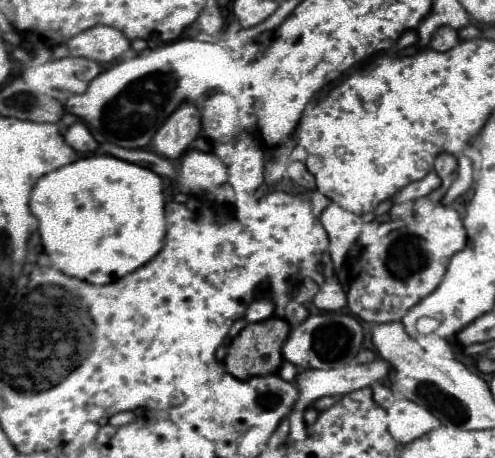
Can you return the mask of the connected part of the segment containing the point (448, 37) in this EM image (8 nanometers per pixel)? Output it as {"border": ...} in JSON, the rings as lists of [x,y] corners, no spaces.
{"border":[[[440,27],[434,33],[430,47],[436,49],[436,51],[450,51],[456,43],[458,43],[458,31],[452,29],[452,27]]]}

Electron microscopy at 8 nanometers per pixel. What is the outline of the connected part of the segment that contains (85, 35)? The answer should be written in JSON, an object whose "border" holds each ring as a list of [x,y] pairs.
{"border":[[[96,25],[72,37],[66,47],[72,57],[86,57],[106,65],[120,59],[130,49],[130,41],[114,27]]]}

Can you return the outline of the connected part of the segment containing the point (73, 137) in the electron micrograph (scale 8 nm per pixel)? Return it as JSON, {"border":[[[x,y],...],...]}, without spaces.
{"border":[[[74,123],[68,127],[68,131],[64,133],[66,143],[76,149],[78,153],[94,153],[98,149],[96,139],[92,137],[92,133],[84,127],[84,123]]]}

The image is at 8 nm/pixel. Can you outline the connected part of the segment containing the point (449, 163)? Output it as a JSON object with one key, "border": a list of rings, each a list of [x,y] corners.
{"border":[[[440,153],[434,161],[434,169],[440,177],[446,177],[446,175],[452,175],[456,171],[456,157],[450,155],[450,153]]]}

